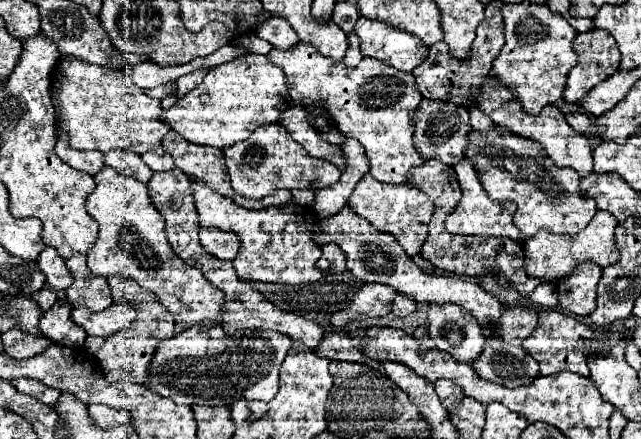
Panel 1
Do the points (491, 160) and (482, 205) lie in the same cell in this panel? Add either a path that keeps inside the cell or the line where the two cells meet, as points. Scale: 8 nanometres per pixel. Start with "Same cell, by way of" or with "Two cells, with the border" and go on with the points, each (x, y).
Two cells, with the border (465, 157), (474, 164), (475, 169), (478, 171), (478, 176), (484, 185), (484, 190), (486, 190), (492, 200), (496, 202), (511, 201)

